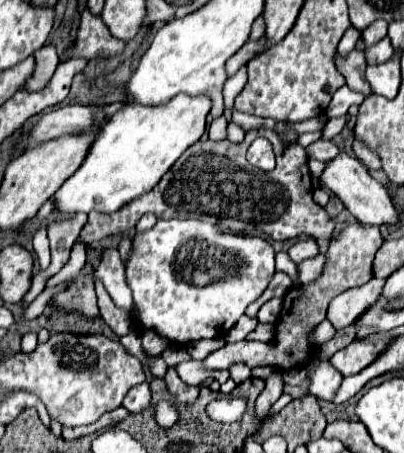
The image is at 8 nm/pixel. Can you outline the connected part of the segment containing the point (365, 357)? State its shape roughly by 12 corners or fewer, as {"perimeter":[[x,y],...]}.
{"perimeter":[[353,341],[331,363],[343,377],[369,367],[387,343]]}

